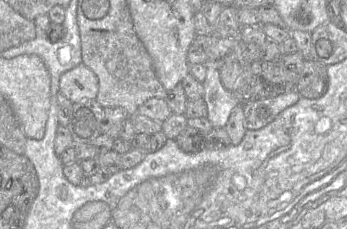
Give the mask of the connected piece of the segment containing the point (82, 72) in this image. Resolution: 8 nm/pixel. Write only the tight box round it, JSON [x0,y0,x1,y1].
[59,64,98,104]

